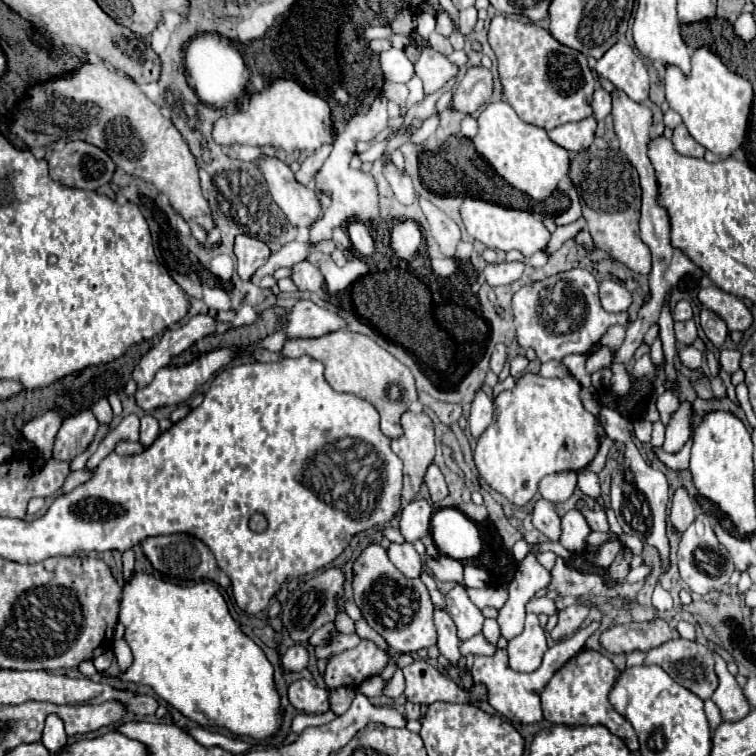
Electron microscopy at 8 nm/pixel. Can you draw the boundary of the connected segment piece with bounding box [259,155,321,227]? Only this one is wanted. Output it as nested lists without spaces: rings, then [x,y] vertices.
[[[261,155],[259,169],[267,181],[271,197],[293,225],[309,227],[313,219],[321,215],[317,195],[295,181],[293,171],[285,161],[275,155]]]

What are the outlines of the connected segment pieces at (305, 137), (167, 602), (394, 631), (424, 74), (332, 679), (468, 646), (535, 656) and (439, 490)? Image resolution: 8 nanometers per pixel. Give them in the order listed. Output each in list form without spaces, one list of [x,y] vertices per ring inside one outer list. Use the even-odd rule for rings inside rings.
[[[275,79],[263,91],[249,91],[247,109],[227,113],[213,123],[213,139],[219,145],[251,145],[251,147],[275,147],[293,151],[315,151],[323,143],[331,143],[331,115],[329,105],[315,93],[303,89],[297,81]]]
[[[133,573],[121,589],[119,623],[125,625],[125,641],[135,655],[133,665],[118,675],[123,681],[149,685],[161,699],[205,727],[225,727],[233,735],[249,735],[253,739],[265,739],[279,729],[281,707],[273,685],[273,667],[265,653],[243,635],[213,583],[199,581],[183,587],[151,573]]]
[[[369,543],[353,563],[353,601],[361,609],[363,619],[387,641],[395,653],[415,653],[437,643],[433,623],[433,603],[421,579],[409,579],[391,565],[387,549]]]
[[[425,47],[415,63],[415,73],[423,81],[425,95],[431,95],[437,89],[441,89],[451,77],[457,75],[457,71],[459,67],[451,65],[451,61],[445,55],[441,55],[431,47]]]
[[[361,639],[355,649],[345,649],[329,657],[323,679],[327,689],[357,689],[363,681],[383,673],[389,661],[391,651],[379,649],[371,639]]]
[[[479,633],[479,635],[475,635],[475,637],[471,637],[471,639],[461,643],[461,653],[463,655],[467,655],[467,653],[473,653],[473,655],[491,655],[495,651],[497,651],[497,645],[489,643],[483,633]]]
[[[535,613],[527,615],[525,629],[521,635],[509,639],[507,653],[509,653],[509,665],[515,671],[531,673],[541,665],[543,653],[547,651],[545,631],[539,625],[539,619]]]
[[[431,463],[429,469],[427,469],[427,473],[425,473],[425,485],[429,487],[429,493],[431,493],[431,501],[433,501],[433,503],[445,499],[447,493],[449,493],[449,491],[447,491],[447,485],[445,485],[445,479],[443,479],[443,475],[441,475],[441,471],[437,469],[435,463]]]

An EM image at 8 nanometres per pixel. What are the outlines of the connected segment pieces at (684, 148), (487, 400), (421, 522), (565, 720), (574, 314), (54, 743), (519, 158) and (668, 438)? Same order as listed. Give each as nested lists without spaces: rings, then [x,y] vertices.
[[[679,125],[675,131],[673,131],[673,145],[675,149],[681,153],[681,155],[689,155],[689,157],[703,157],[705,153],[705,147],[699,145],[687,131],[685,125]]]
[[[479,387],[475,391],[475,399],[471,403],[471,413],[469,413],[469,429],[471,435],[477,439],[493,421],[493,399]]]
[[[415,499],[407,503],[401,509],[401,519],[399,519],[399,531],[405,537],[405,541],[415,543],[423,535],[427,535],[431,515],[433,515],[433,507],[427,501]]]
[[[587,647],[581,649],[549,679],[547,687],[543,689],[541,693],[543,717],[551,725],[567,725],[567,727],[603,725],[611,729],[611,733],[615,733],[619,739],[623,739],[631,751],[637,751],[639,743],[637,743],[637,735],[631,723],[623,719],[619,713],[615,713],[607,701],[607,693],[611,685],[615,683],[615,677],[617,677],[617,669],[605,655],[601,655],[599,651],[587,649]]]
[[[571,269],[521,287],[513,295],[517,341],[523,349],[535,349],[541,363],[563,359],[573,353],[587,353],[611,325],[627,325],[629,313],[607,313],[597,295],[597,281],[587,269]]]
[[[51,713],[45,719],[45,729],[43,729],[43,745],[51,753],[59,753],[67,745],[67,733],[63,729],[63,721],[59,715]]]
[[[507,101],[487,103],[477,121],[479,133],[473,137],[477,153],[481,153],[511,187],[537,201],[543,201],[557,189],[557,183],[569,171],[569,151],[555,145],[545,129],[523,123]]]
[[[681,403],[681,407],[677,409],[677,413],[671,417],[671,421],[667,425],[663,451],[675,453],[675,451],[679,451],[685,445],[685,441],[689,439],[689,431],[691,431],[689,429],[689,421],[691,421],[689,403]]]

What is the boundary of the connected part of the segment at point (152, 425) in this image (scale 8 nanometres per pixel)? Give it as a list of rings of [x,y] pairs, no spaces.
[[[145,415],[145,417],[141,419],[141,443],[143,443],[145,447],[149,447],[157,437],[159,437],[157,419],[151,417],[151,415]]]

